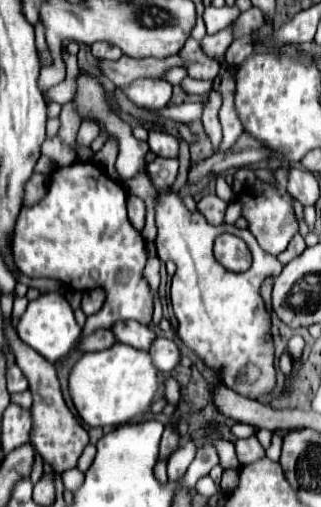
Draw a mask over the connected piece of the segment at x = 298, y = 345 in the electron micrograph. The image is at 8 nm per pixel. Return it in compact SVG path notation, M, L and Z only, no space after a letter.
M295 334L291 340L289 340L289 352L293 356L293 362L299 362L301 360L301 352L303 352L303 338L299 334Z

